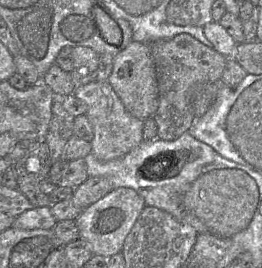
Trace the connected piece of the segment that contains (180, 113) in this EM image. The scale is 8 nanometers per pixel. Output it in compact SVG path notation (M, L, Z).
M188 33L156 40L149 45L156 69L159 93L159 106L153 115L157 124L157 138L176 140L187 132L196 120L190 100L190 89L199 83L221 79L228 58Z

